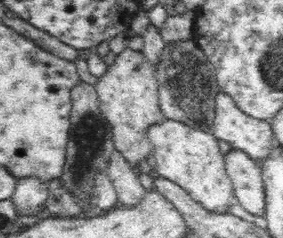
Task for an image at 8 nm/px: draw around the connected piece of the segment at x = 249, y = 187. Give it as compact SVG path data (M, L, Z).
M232 149L225 154L225 171L233 184L235 202L254 216L264 216L265 186L259 162Z

